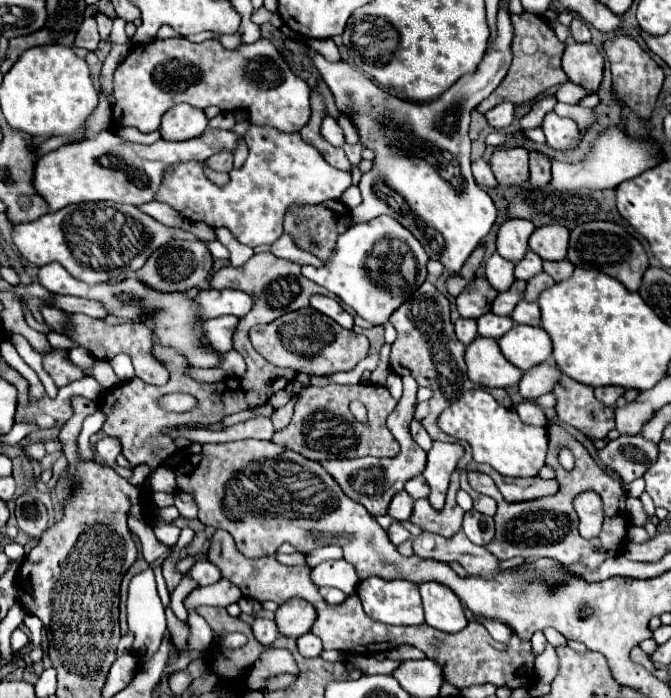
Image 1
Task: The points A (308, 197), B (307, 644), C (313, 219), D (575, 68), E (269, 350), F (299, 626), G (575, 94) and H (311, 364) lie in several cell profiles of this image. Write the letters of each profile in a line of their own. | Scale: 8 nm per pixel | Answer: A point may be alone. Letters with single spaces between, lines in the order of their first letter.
A
B
C
D
E H
F
G

